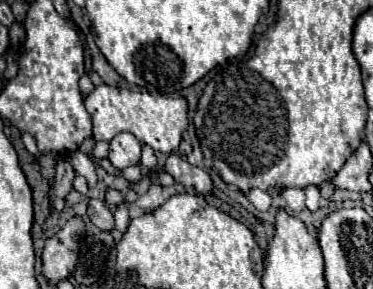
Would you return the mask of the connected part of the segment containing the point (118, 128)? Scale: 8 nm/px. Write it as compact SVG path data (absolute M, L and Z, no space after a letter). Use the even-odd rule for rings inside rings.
M110 85L96 87L86 97L86 111L92 117L92 137L98 141L110 141L118 133L132 133L140 143L150 145L154 151L172 153L182 141L182 133L188 127L188 105L184 97L162 97L150 95L148 91L138 89L120 89Z

